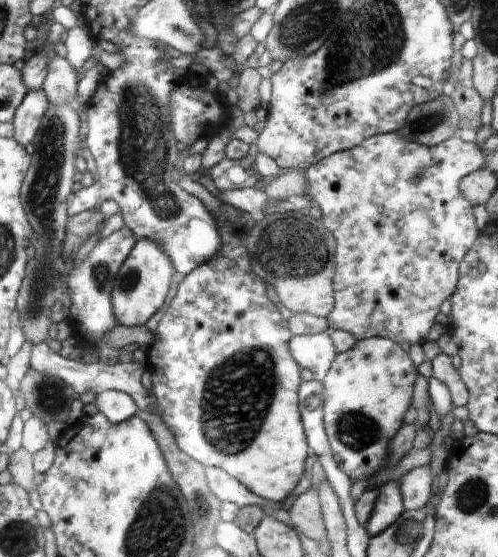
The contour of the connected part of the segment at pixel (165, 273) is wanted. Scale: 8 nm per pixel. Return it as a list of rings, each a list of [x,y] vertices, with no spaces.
[[[138,239],[128,258],[118,269],[111,299],[112,312],[118,325],[125,327],[141,327],[154,316],[154,312],[164,304],[170,278],[172,278],[173,263],[165,253],[160,242],[151,239]]]

